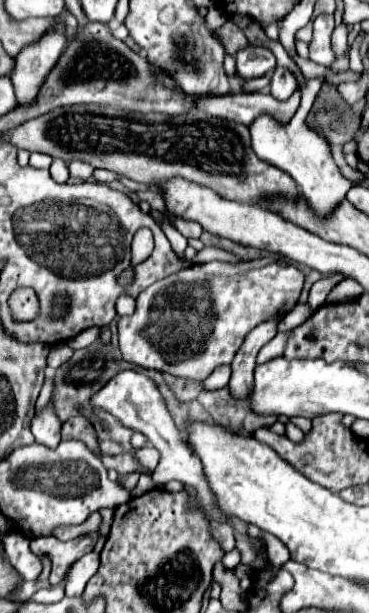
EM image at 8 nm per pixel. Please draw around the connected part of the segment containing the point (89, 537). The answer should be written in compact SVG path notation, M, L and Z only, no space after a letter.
M84 534L82 538L74 538L70 542L62 542L54 536L34 538L34 540L30 540L30 550L36 556L48 556L50 558L50 562L52 562L50 584L56 586L76 560L80 560L84 554L94 550L96 540L98 540L96 534Z

